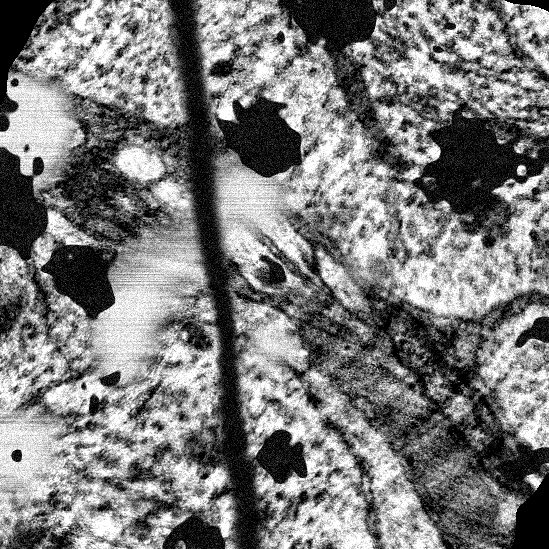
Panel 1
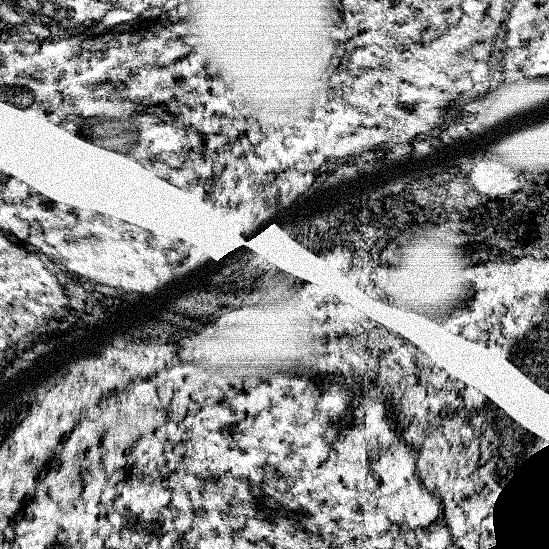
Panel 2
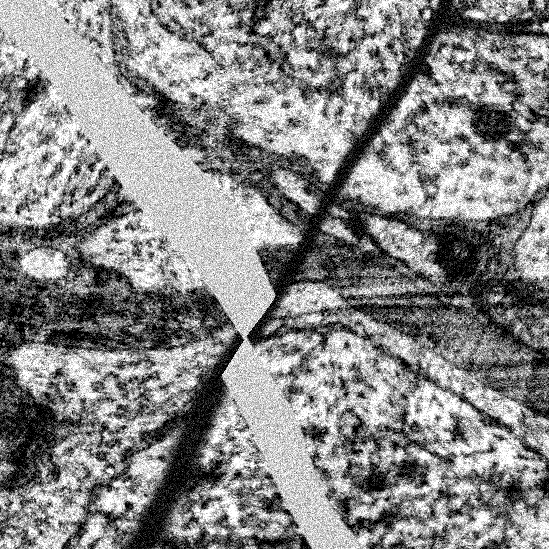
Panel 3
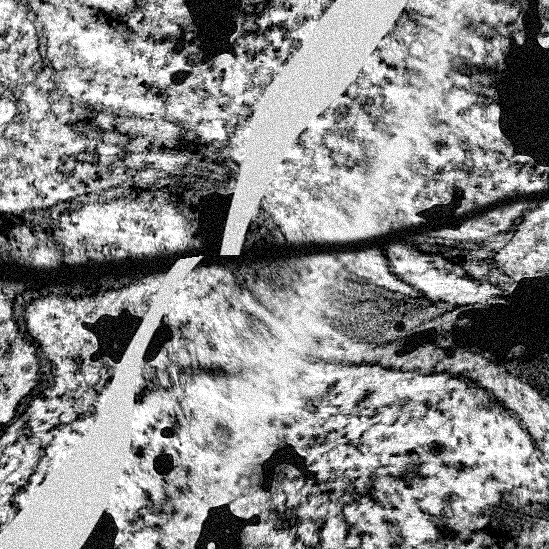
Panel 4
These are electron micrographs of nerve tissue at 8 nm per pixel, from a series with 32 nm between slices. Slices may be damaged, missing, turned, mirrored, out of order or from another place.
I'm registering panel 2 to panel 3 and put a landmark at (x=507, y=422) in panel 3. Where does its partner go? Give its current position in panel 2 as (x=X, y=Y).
(x=38, y=461)

